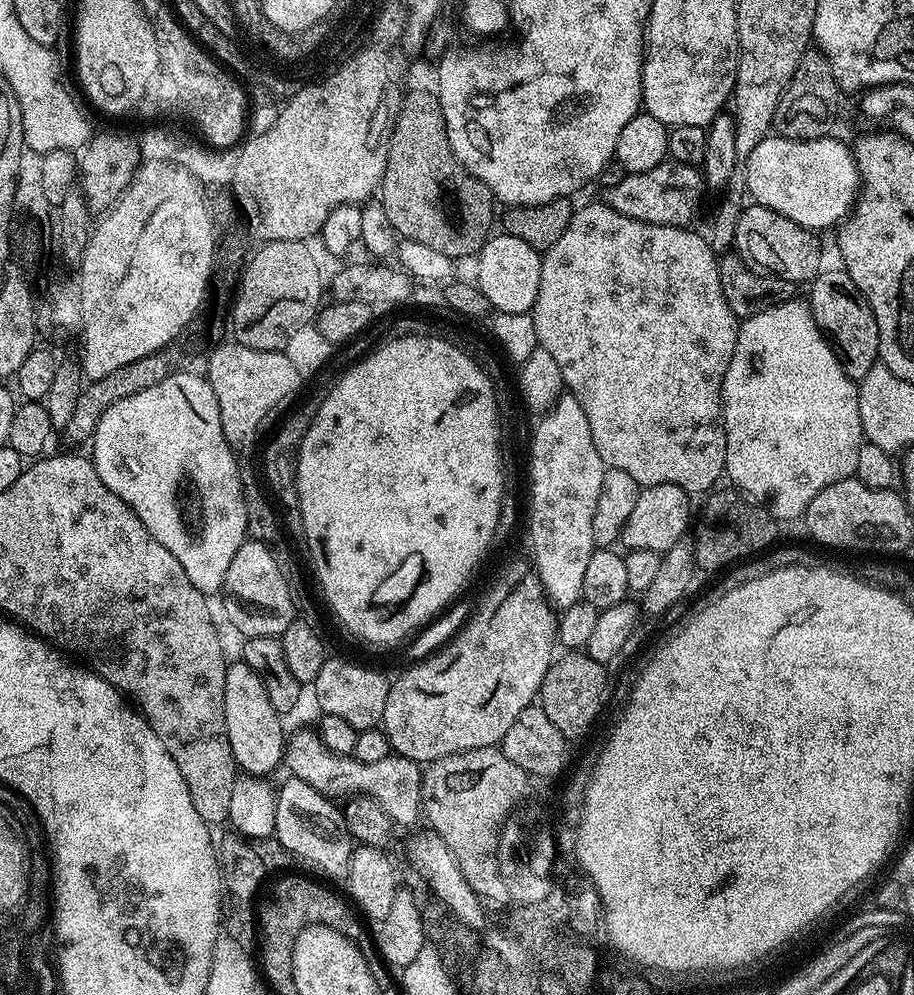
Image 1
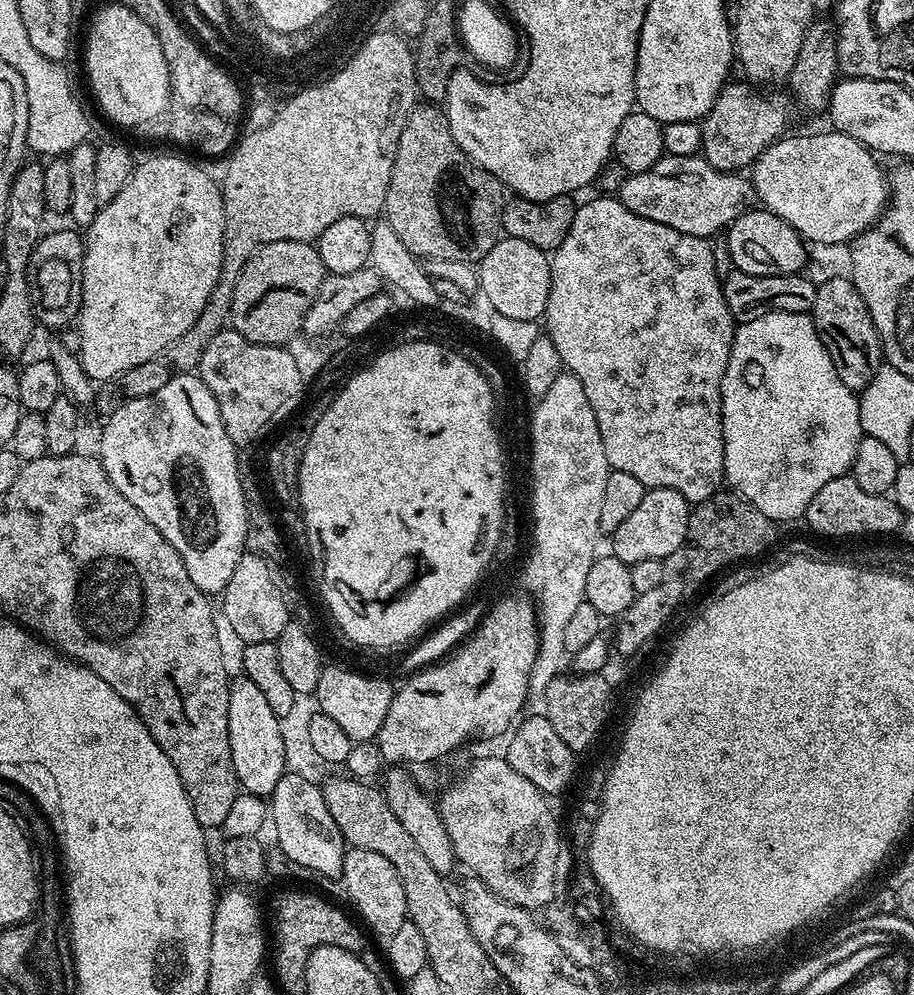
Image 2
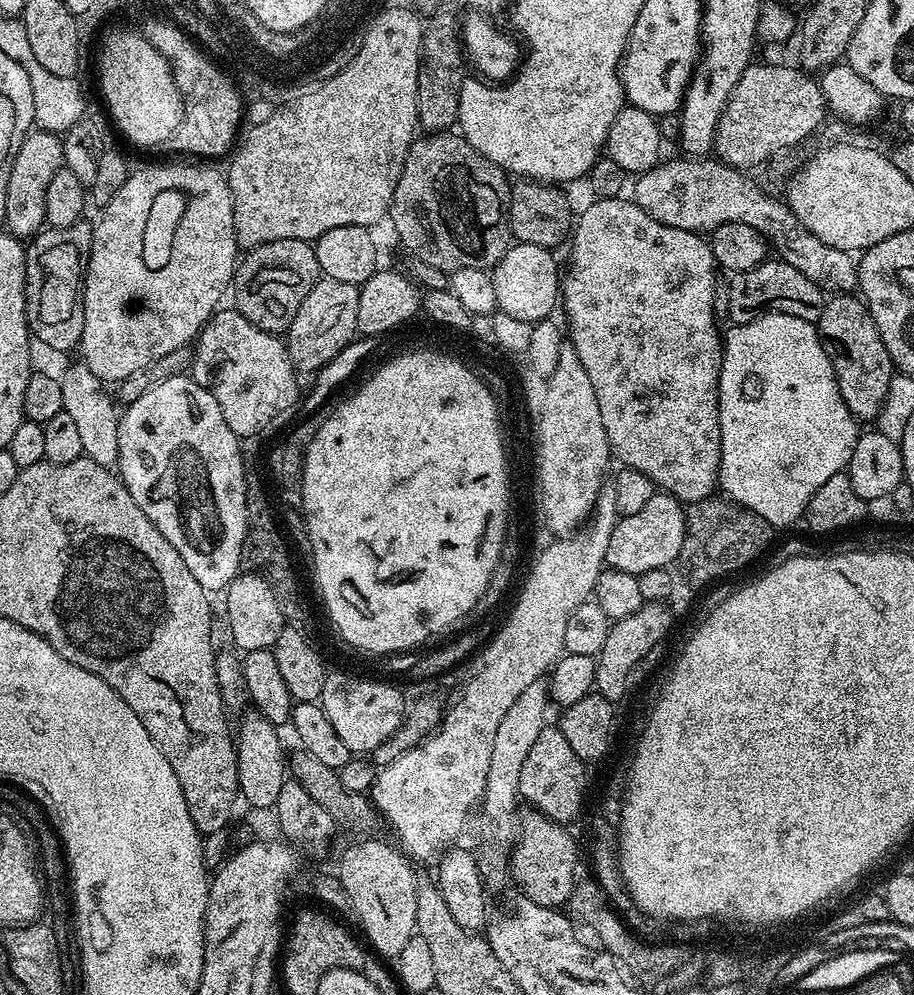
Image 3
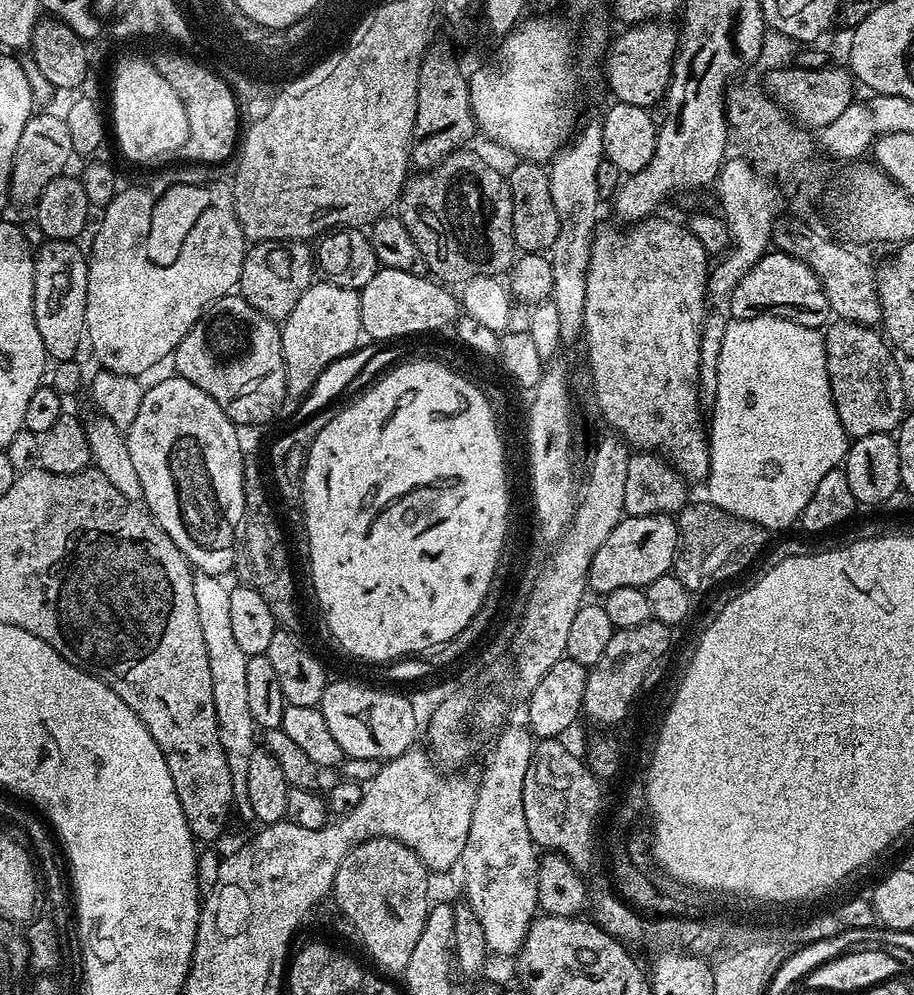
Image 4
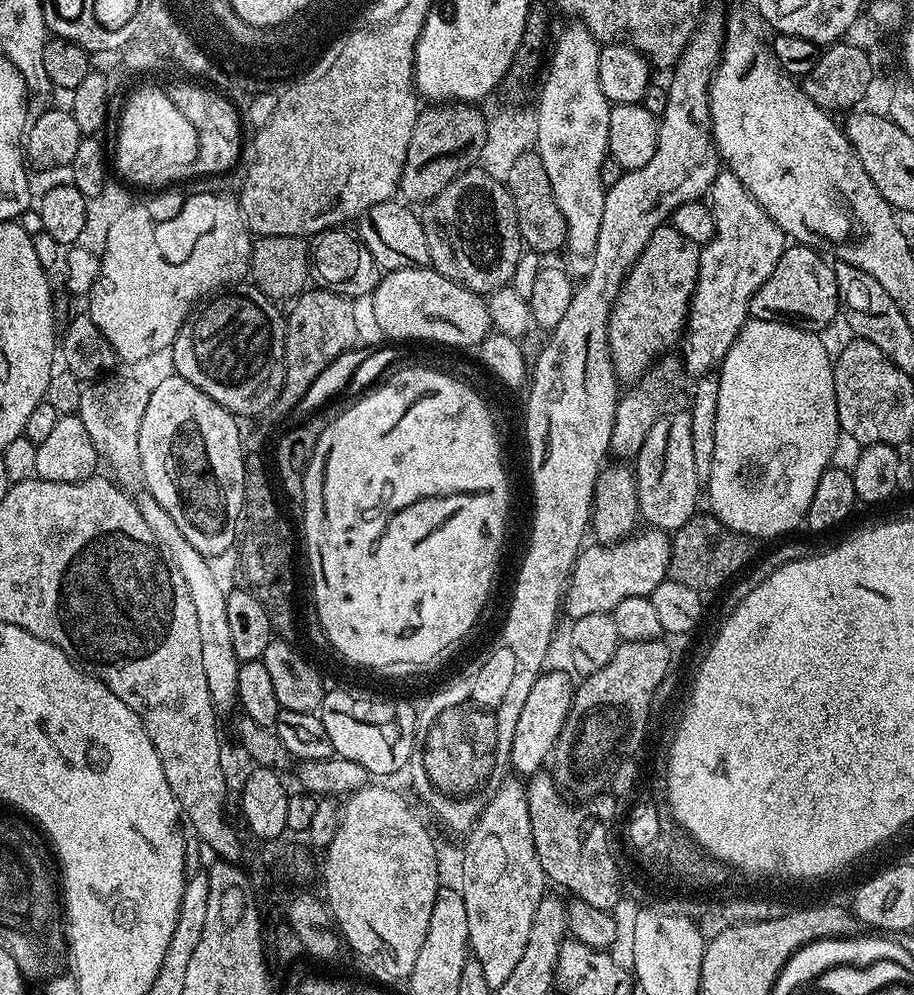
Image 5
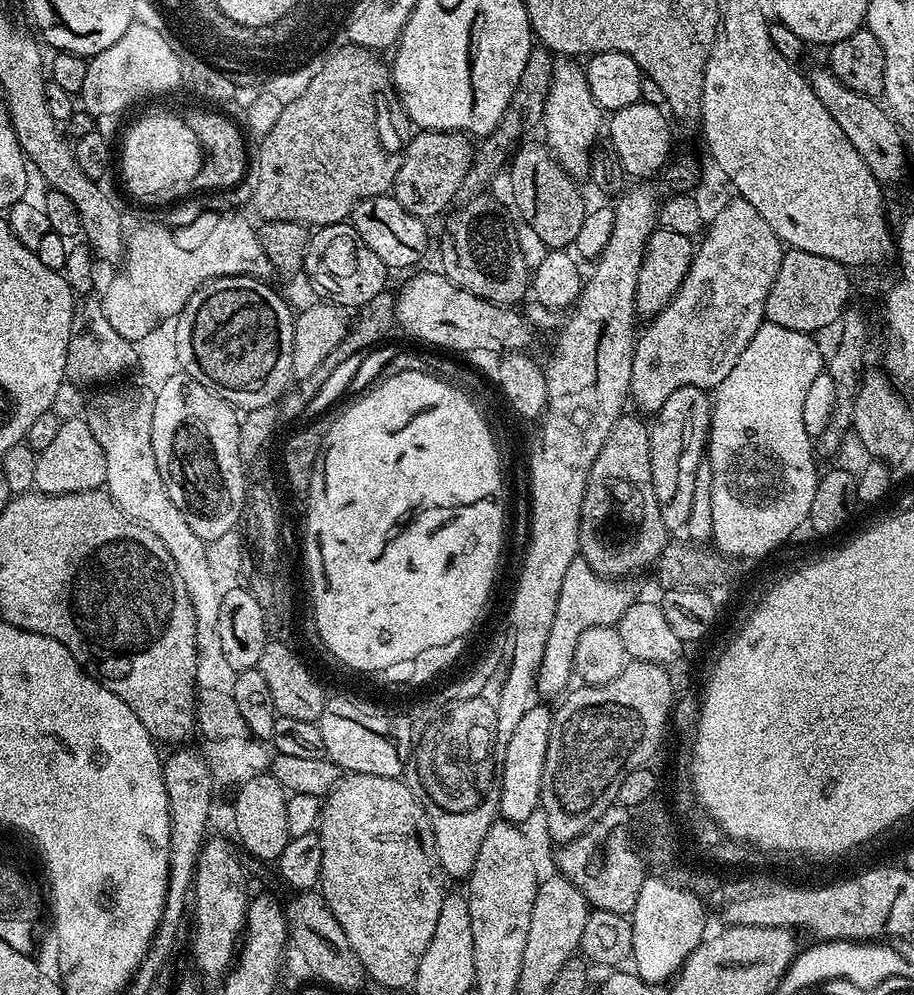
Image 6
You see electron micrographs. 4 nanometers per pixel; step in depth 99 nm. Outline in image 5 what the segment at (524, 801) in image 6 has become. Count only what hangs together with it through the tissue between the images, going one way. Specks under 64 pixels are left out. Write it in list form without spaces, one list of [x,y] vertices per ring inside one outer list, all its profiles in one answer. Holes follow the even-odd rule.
[[[545,670],[530,686],[530,694],[522,705],[522,714],[518,714],[518,723],[514,726],[514,742],[510,746],[510,768],[513,773],[524,778],[531,778],[549,763],[552,751],[556,749],[558,734],[570,714],[570,706],[576,689],[574,680],[564,672]],[[545,764],[545,765],[544,765]],[[524,775],[524,776],[523,776]]]

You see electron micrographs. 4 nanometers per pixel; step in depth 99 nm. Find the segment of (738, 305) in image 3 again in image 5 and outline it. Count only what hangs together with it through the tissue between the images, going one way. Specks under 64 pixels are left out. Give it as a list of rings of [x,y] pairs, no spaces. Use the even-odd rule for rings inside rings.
[[[793,243],[785,247],[782,258],[778,258],[778,266],[774,266],[774,274],[770,274],[750,298],[749,317],[793,324],[815,333],[819,333],[820,328],[826,327],[835,316],[837,319],[841,306],[836,270],[823,259],[827,260],[817,249],[806,244]]]

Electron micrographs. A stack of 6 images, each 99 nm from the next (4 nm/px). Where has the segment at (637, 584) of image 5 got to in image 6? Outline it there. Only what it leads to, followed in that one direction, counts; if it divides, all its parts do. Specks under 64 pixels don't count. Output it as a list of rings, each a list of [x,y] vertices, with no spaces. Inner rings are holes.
[[[579,554],[574,562],[570,562],[570,567],[562,578],[562,590],[558,590],[558,610],[554,610],[554,626],[550,626],[550,638],[546,638],[540,671],[536,673],[535,691],[539,695],[541,692],[544,696],[559,697],[573,683],[574,646],[578,646],[578,638],[582,638],[582,634],[590,630],[590,626],[614,626],[620,621],[622,614],[626,614],[632,601],[637,599],[638,592],[624,584],[627,583],[598,575],[590,562],[586,562]]]

